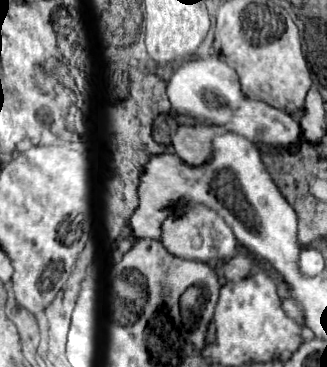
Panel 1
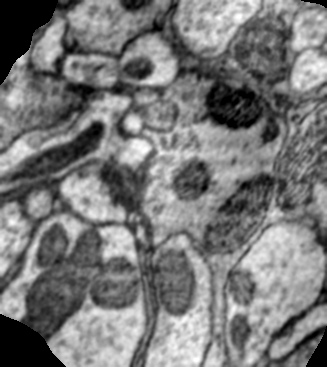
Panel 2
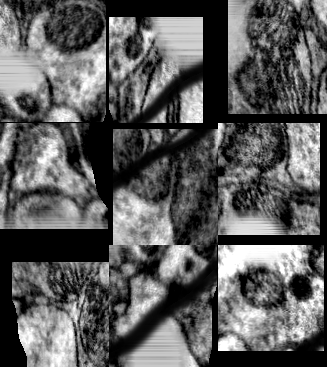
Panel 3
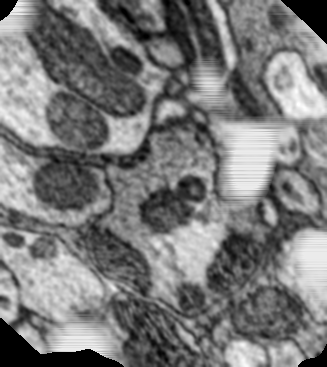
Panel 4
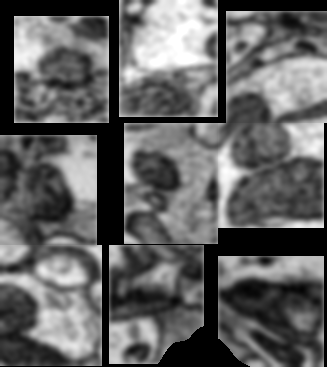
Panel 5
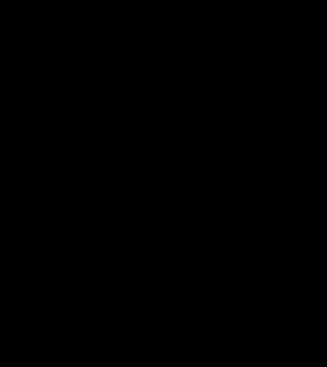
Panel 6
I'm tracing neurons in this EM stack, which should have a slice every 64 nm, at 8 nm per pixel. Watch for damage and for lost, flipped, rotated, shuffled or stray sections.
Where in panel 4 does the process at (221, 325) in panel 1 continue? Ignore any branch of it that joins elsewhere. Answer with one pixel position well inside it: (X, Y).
(136, 3)

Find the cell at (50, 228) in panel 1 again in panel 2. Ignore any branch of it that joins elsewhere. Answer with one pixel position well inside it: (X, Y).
(281, 275)

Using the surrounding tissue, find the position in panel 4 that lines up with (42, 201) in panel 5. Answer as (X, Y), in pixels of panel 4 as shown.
(241, 261)

